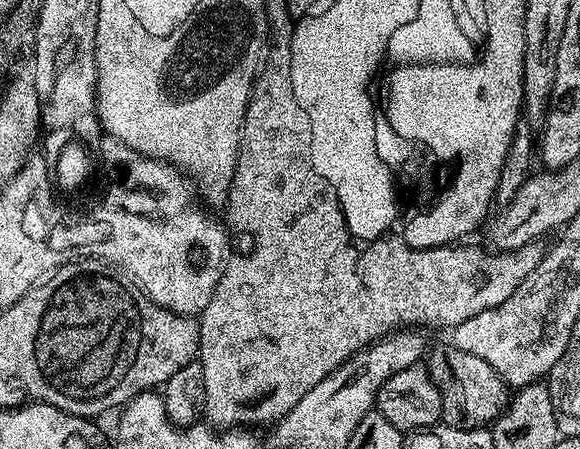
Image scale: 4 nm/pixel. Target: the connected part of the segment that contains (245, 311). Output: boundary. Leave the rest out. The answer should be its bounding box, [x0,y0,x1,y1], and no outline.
[196,33,548,429]

